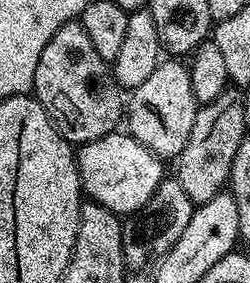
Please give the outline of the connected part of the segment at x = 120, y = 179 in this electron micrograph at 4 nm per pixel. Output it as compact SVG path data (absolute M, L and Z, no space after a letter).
M115 131L77 146L76 156L83 194L119 215L129 215L144 207L164 180L163 158L157 157L126 131Z

